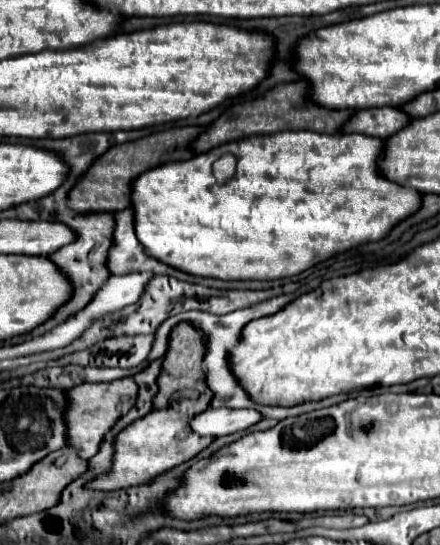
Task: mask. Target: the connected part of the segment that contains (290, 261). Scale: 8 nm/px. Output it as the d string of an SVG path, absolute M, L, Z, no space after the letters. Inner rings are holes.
M283 131L279 135L253 135L213 147L187 161L159 165L139 175L131 185L135 235L149 257L197 277L267 281L297 275L351 247L383 239L399 221L421 207L417 191L397 187L377 173L381 151L383 141L367 135ZM225 153L237 157L237 171L227 183L217 183L211 165Z

